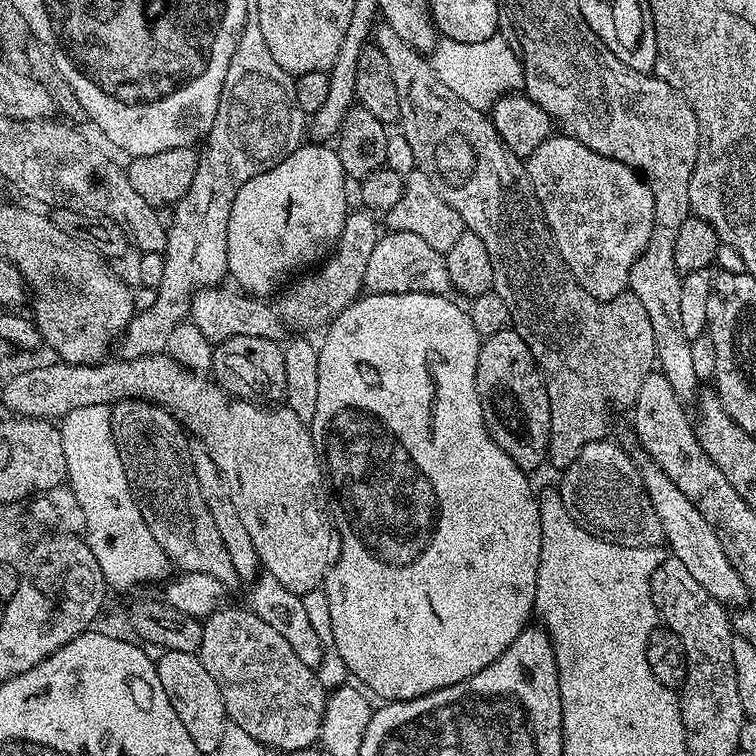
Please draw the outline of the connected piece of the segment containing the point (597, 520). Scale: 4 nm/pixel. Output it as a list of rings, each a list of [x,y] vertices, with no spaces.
[[[611,439],[595,440],[590,442],[570,462],[568,468],[563,469],[564,476],[558,483],[558,491],[570,518],[578,522],[587,532],[593,532],[595,536],[602,537],[622,546],[631,548],[654,548],[665,543],[664,530],[654,506],[650,502],[650,494],[646,492],[646,486],[640,477],[640,469],[637,461],[631,460],[616,444],[611,444]]]

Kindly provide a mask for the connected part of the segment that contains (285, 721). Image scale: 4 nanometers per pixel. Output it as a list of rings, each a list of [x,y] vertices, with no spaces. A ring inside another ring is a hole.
[[[247,607],[220,608],[206,617],[203,626],[202,646],[198,655],[210,678],[218,682],[218,690],[222,690],[222,702],[226,706],[229,721],[242,726],[250,738],[258,738],[258,742],[286,754],[290,750],[313,747],[320,739],[328,697],[328,690],[322,686],[315,669],[300,661],[298,654],[291,649],[290,642]]]

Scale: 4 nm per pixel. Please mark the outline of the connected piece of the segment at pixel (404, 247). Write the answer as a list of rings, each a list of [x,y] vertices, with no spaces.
[[[385,231],[370,254],[370,263],[366,265],[364,275],[364,288],[373,296],[406,292],[448,296],[453,291],[453,286],[444,257],[445,253],[434,250],[434,246],[430,246],[426,238],[418,238],[418,234]]]

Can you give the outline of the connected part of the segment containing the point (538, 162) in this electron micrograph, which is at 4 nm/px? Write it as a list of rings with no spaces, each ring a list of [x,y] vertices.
[[[553,134],[536,147],[525,159],[525,168],[531,195],[571,275],[596,300],[623,295],[632,264],[653,232],[653,192],[643,177],[563,134]]]

